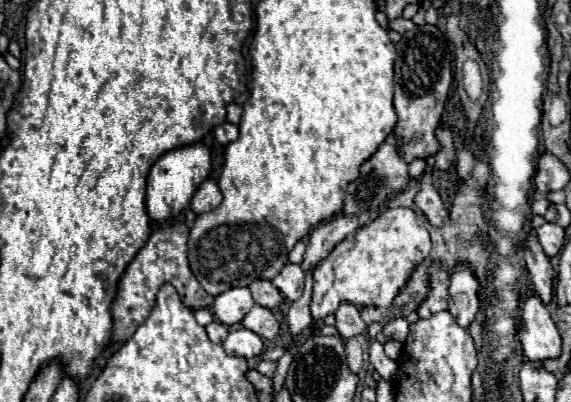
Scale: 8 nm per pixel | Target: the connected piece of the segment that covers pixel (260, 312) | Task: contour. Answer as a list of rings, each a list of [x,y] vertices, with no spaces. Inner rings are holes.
[[[254,304],[254,308],[242,318],[242,326],[256,332],[264,340],[272,340],[280,330],[280,324],[278,324],[276,316],[272,314],[272,310],[258,306],[258,304]]]

